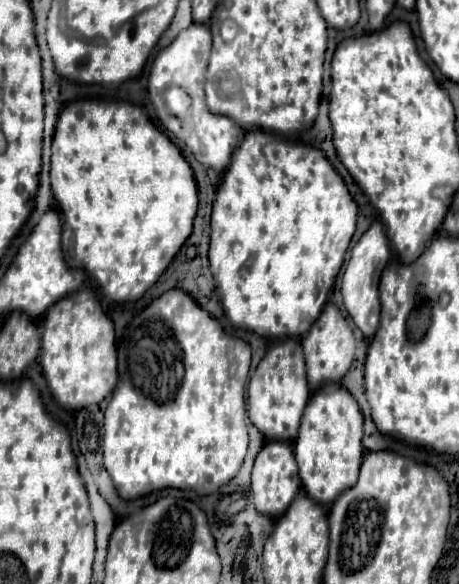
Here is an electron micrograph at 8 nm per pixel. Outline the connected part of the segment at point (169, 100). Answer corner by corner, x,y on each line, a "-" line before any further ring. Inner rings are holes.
193,23
189,29
181,31
179,37
153,59
149,73
149,97
157,119
165,125
165,129
183,141
199,163
223,173
231,163
231,155
239,147
245,131
239,125
233,125
229,117
217,117
205,109
205,71
209,51
211,31
207,25

